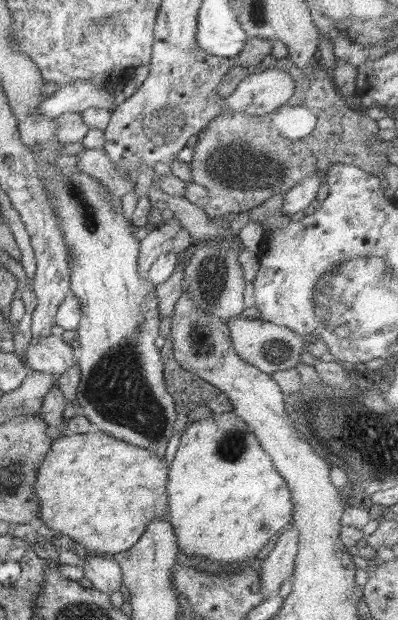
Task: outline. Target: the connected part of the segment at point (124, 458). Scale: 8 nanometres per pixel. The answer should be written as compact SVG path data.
M102 430L54 439L33 483L33 491L39 499L40 521L48 529L68 535L94 555L118 555L130 549L140 539L152 518L166 517L169 464L165 458L165 455L159 457L148 449L134 447Z

